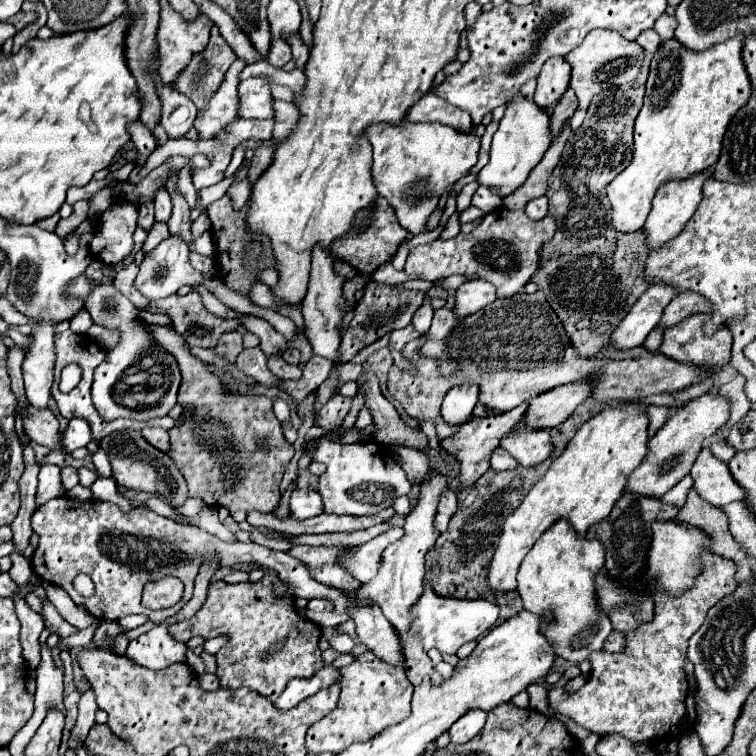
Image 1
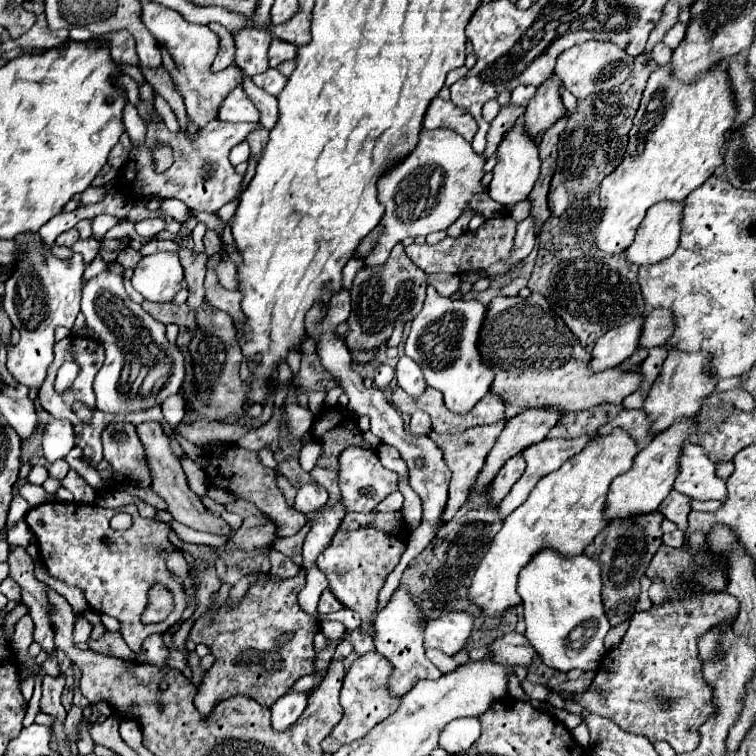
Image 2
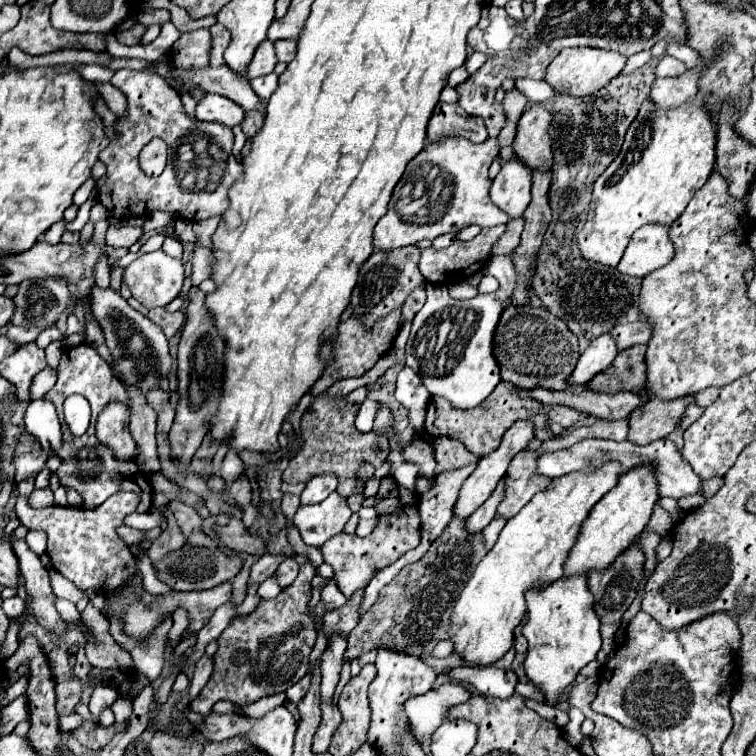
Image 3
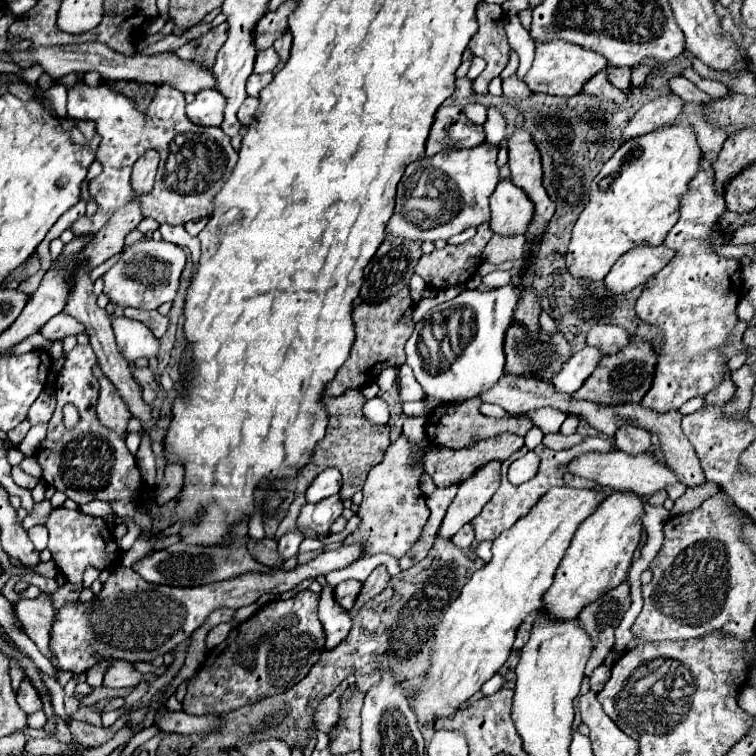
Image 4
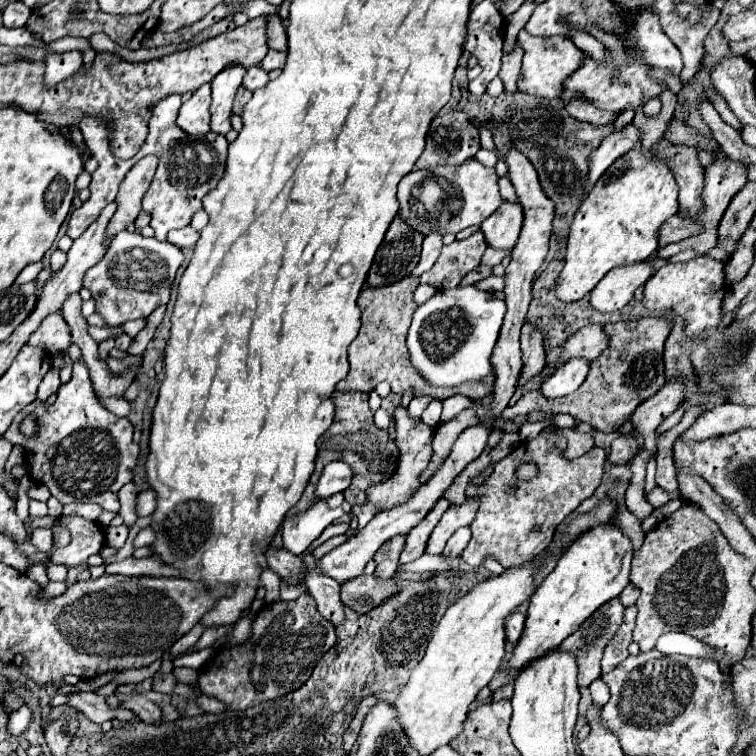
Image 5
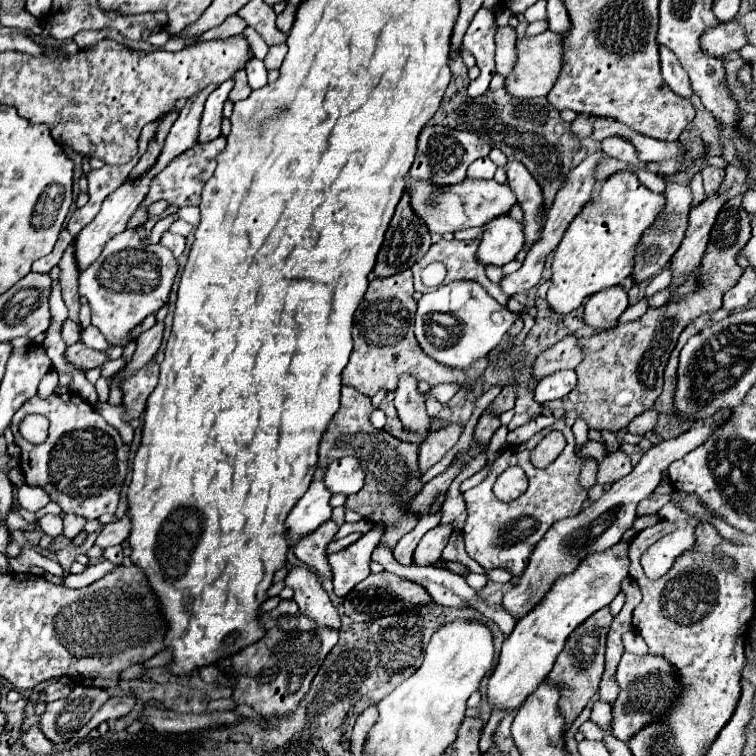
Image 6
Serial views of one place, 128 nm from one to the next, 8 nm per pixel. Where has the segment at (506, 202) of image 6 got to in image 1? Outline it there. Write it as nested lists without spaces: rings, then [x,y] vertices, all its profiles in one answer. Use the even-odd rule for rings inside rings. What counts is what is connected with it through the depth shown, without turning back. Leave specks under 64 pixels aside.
[[[400,122],[400,124],[370,124],[364,132],[366,140],[370,140],[374,148],[374,164],[372,164],[372,178],[374,186],[380,196],[384,196],[396,210],[396,216],[400,220],[400,226],[404,226],[410,234],[424,232],[428,216],[436,210],[440,196],[454,186],[456,180],[466,176],[468,168],[472,168],[478,160],[478,148],[480,138],[466,132],[456,132],[454,128],[448,128],[446,124],[412,124],[412,122]],[[414,188],[426,192],[424,196],[412,196]],[[380,266],[374,274],[372,274],[372,280],[378,282],[378,284],[388,284],[388,286],[394,286],[398,282],[404,282],[404,280],[419,279],[415,277],[410,277],[405,274],[405,272],[398,272],[394,270],[392,266]]]

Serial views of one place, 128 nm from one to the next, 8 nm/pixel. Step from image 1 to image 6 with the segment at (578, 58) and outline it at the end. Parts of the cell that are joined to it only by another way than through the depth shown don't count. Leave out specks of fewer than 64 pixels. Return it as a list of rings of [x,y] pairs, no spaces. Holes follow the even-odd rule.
[[[546,30],[538,36],[526,36],[518,40],[518,62],[512,70],[512,74],[506,78],[506,92],[516,98],[536,98],[546,96],[552,86],[556,84],[556,76],[562,68],[562,56],[564,56],[564,44],[560,40],[560,34]]]

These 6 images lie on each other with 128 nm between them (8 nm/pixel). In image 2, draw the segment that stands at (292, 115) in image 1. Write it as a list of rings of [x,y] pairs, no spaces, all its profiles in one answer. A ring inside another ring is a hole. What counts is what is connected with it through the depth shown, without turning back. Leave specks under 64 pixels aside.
[[[244,76],[242,86],[246,90],[246,94],[252,98],[252,102],[256,104],[256,108],[260,110],[260,124],[266,130],[272,130],[276,126],[278,120],[278,104],[274,96],[268,96],[268,92],[264,92],[262,88],[256,88],[256,84],[252,84],[250,76]]]

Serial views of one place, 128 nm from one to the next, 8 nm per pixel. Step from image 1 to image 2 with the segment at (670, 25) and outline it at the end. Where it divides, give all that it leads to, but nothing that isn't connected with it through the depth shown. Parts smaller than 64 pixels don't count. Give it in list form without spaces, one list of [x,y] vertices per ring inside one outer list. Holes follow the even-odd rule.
[[[676,22],[676,24],[664,34],[664,40],[662,40],[662,42],[664,42],[668,48],[674,50],[674,48],[680,44],[680,40],[684,38],[684,30],[686,30],[684,22]]]

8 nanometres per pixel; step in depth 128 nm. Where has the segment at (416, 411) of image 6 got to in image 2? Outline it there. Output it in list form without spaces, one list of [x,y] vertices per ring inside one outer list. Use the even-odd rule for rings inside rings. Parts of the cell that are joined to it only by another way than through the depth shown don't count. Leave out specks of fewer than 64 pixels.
[[[362,528],[354,532],[336,532],[330,546],[318,556],[318,568],[328,578],[328,590],[342,602],[342,606],[354,610],[362,618],[360,632],[374,638],[374,624],[370,618],[378,610],[378,592],[384,586],[386,576],[398,564],[406,542],[398,540],[396,534],[380,532],[374,528]]]

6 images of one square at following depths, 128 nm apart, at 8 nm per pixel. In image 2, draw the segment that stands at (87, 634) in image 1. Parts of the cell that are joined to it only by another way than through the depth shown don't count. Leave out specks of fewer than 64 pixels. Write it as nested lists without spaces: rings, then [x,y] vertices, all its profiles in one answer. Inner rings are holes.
[[[54,648],[51,657],[49,657],[42,665],[44,670],[42,674],[48,674],[51,676],[58,676],[60,673],[60,667],[57,660],[57,652],[58,650]]]

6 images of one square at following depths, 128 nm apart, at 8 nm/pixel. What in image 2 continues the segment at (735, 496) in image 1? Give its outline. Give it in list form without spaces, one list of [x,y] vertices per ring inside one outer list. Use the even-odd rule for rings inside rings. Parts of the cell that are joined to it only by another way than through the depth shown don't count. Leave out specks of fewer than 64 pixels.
[[[686,444],[682,458],[680,458],[680,474],[676,478],[674,488],[678,492],[688,494],[692,500],[726,500],[726,482],[722,478],[716,476],[716,466],[712,464],[712,460],[708,460],[708,456],[704,456],[704,448],[700,448],[698,444]]]

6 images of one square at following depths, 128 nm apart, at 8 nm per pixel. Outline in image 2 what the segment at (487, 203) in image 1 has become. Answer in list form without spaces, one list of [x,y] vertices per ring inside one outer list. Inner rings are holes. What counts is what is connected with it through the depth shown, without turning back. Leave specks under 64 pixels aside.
[[[468,210],[468,212],[464,212],[464,216],[460,216],[460,220],[456,220],[446,232],[448,232],[448,236],[460,236],[460,234],[464,234],[466,230],[468,230],[468,222],[470,222],[470,218],[474,216],[474,212],[472,210]]]

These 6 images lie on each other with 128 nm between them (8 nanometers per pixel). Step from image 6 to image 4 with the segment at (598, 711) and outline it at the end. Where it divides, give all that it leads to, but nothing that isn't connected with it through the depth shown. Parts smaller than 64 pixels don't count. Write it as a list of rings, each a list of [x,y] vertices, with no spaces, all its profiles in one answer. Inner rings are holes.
[[[608,664],[598,666],[598,668],[592,672],[592,676],[590,676],[590,688],[592,688],[594,692],[600,692],[600,690],[604,688],[604,684],[608,682],[608,676],[610,676],[610,666],[608,666]]]

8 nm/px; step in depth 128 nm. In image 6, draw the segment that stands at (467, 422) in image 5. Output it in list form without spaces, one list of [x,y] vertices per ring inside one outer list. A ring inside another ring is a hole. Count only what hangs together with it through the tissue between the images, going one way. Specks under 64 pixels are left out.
[[[450,424],[438,432],[432,432],[420,444],[420,472],[424,474],[428,468],[440,462],[446,456],[446,452],[458,442],[462,432],[464,432],[462,424]]]

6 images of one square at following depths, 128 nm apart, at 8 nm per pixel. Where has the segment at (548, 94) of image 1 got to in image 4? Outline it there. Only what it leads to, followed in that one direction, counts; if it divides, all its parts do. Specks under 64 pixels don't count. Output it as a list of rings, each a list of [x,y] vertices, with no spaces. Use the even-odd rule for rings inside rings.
[[[524,126],[514,130],[512,138],[508,140],[508,150],[510,150],[512,182],[520,186],[536,206],[536,214],[526,232],[526,240],[536,242],[556,210],[556,204],[550,200],[550,196],[542,186],[540,150],[532,140],[532,134]]]

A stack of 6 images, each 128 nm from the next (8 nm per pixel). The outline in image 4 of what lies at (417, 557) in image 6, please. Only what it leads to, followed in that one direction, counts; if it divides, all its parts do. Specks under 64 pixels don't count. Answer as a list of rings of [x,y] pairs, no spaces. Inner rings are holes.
[[[502,460],[488,462],[460,484],[458,494],[450,504],[444,522],[440,526],[438,532],[440,536],[452,538],[454,532],[458,532],[466,522],[472,522],[480,514],[482,506],[490,500],[490,496],[500,486],[500,468],[502,468]]]

